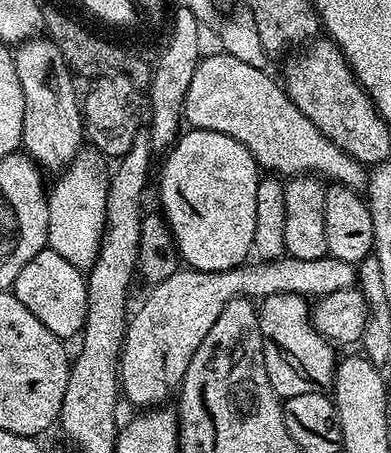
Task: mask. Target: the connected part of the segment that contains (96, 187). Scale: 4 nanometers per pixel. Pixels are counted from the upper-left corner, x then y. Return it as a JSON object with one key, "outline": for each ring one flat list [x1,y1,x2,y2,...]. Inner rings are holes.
{"outline":[[95,153,92,154,77,154,57,177,60,179,57,180,56,187,53,190,51,187,48,194,48,246,82,271,87,271,88,267,96,263,104,235,108,199,106,170,104,174,100,167,101,159]]}

